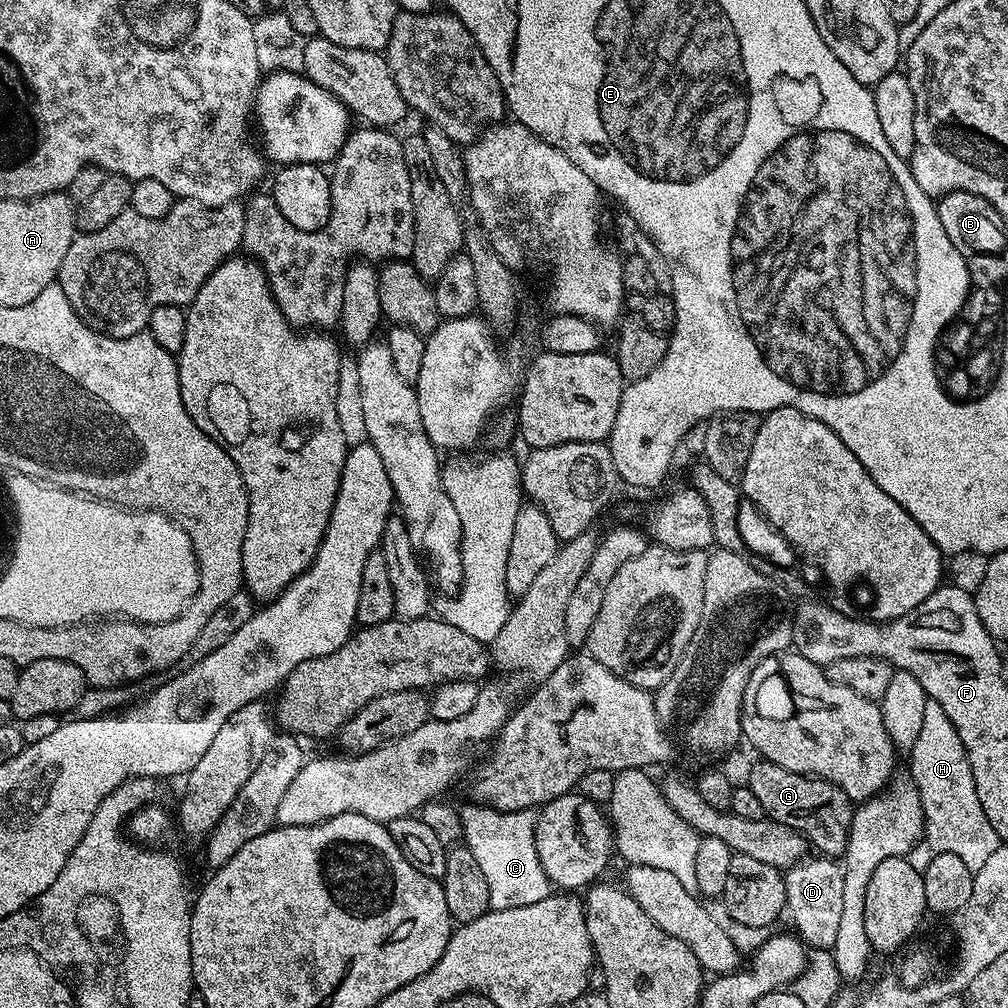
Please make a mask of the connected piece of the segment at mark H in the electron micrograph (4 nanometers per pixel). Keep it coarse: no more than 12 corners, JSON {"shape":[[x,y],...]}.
{"shape":[[926,702],[910,775],[933,853],[1002,847],[954,722]]}

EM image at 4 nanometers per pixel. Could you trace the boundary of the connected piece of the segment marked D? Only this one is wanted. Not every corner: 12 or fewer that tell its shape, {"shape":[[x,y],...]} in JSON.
{"shape":[[805,858],[783,877],[787,919],[830,950],[842,919],[843,867]]}

